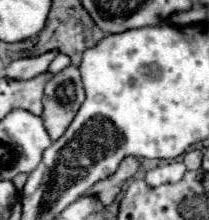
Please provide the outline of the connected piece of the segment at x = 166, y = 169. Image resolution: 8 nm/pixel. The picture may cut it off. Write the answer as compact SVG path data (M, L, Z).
M174 160L170 164L150 170L146 174L146 182L148 182L148 186L160 186L164 182L178 182L184 176L184 172L186 172L186 166L180 160Z

